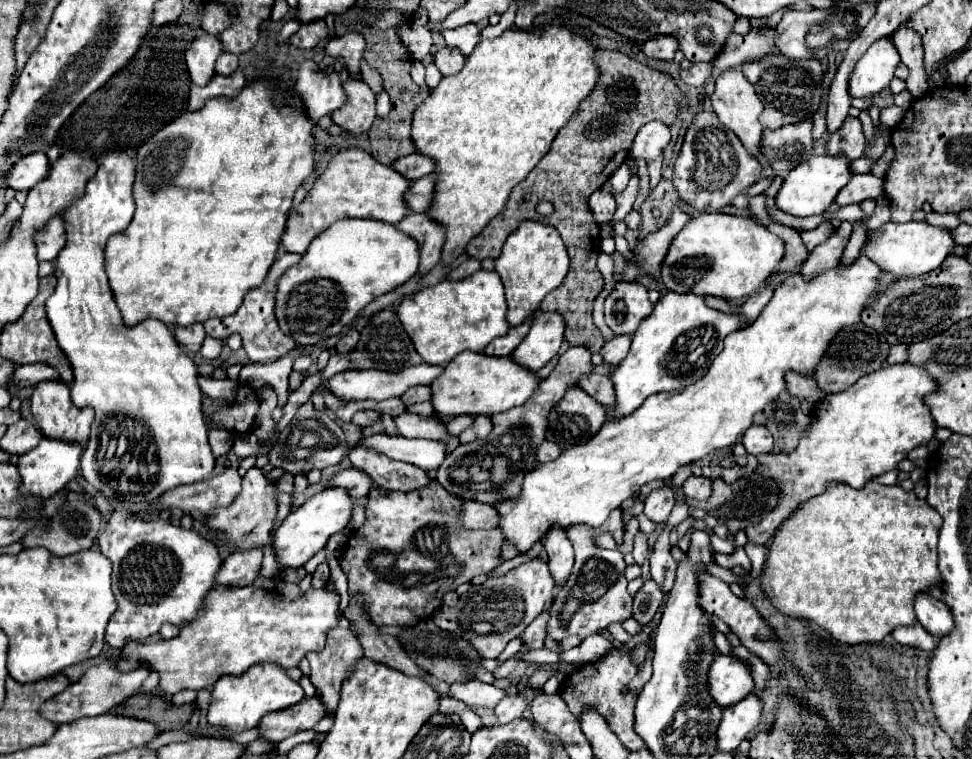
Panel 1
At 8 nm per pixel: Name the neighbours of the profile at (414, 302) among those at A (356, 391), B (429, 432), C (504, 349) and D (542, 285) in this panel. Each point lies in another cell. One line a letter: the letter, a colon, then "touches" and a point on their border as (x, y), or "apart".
A: touches (433, 364)
B: apart
C: touches (495, 337)
D: touches (504, 295)

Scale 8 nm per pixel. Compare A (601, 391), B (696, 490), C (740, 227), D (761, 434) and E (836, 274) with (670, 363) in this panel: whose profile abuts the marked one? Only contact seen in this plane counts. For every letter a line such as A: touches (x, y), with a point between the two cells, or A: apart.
A: touches (614, 391)
B: apart
C: touches (684, 292)
D: apart
E: touches (684, 386)

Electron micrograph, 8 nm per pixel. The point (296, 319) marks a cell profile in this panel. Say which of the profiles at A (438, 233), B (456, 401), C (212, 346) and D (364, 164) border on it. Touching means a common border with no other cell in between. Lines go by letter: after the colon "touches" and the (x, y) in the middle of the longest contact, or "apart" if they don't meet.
A: touches (417, 244)
B: apart
C: apart
D: touches (343, 219)

